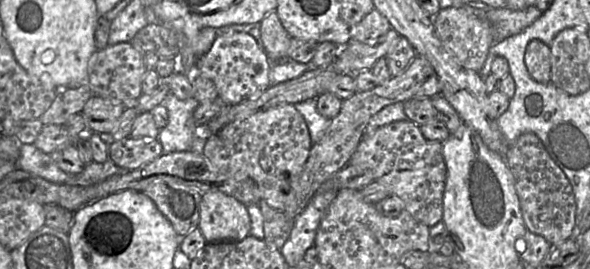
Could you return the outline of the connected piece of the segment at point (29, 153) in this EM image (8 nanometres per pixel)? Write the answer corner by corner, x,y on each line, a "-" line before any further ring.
22,144
18,168
37,175
52,183
72,185
71,179
83,173
63,171
53,160
51,154
41,151
35,144

